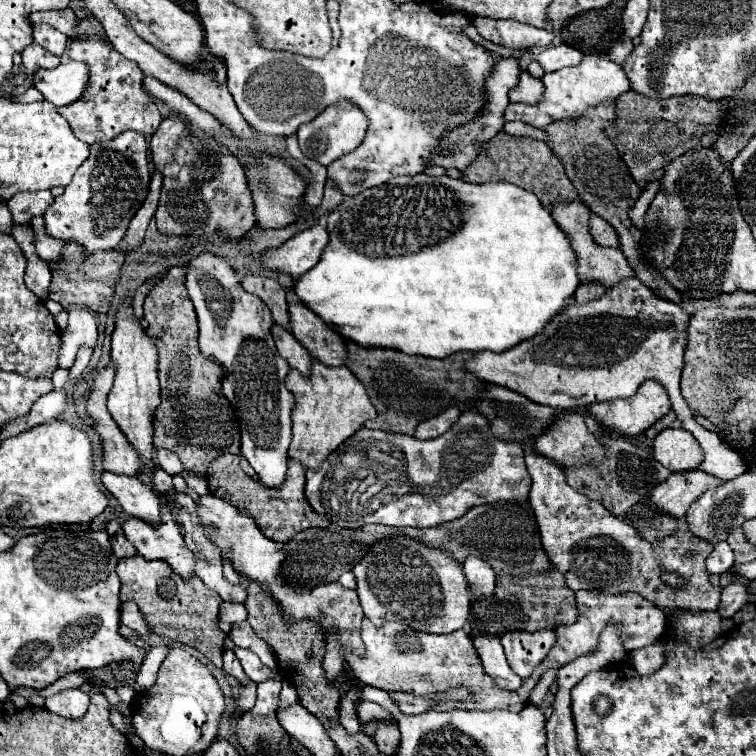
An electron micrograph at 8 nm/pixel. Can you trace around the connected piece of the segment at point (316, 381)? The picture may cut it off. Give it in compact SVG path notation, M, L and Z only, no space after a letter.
M314 358L308 378L302 378L298 370L288 372L286 388L294 394L292 442L288 456L300 460L304 468L316 468L332 450L362 428L366 420L376 418L376 410L364 386L346 366L324 366Z

